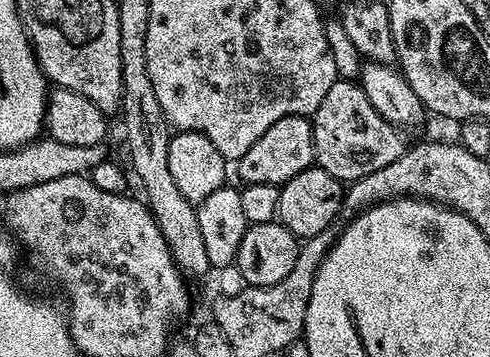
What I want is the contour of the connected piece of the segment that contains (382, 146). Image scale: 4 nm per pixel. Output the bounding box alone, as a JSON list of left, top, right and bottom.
[310,79,405,183]

